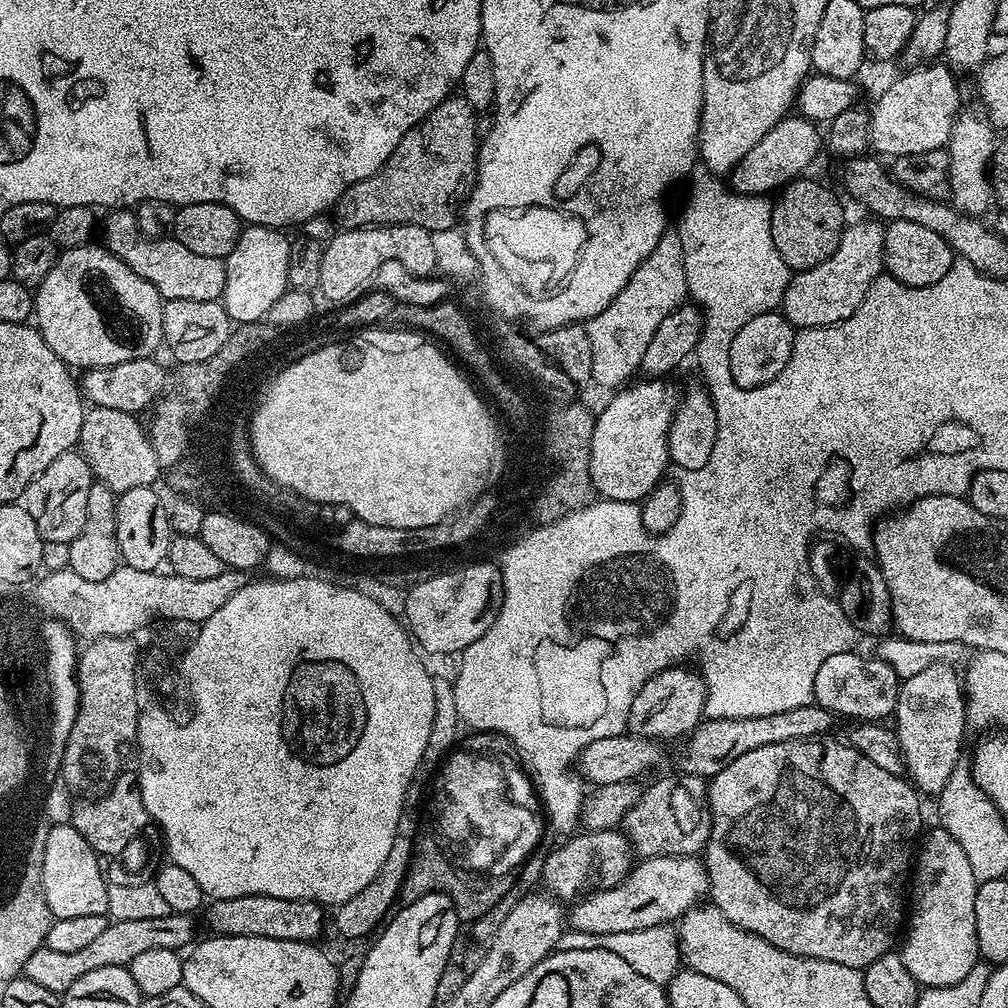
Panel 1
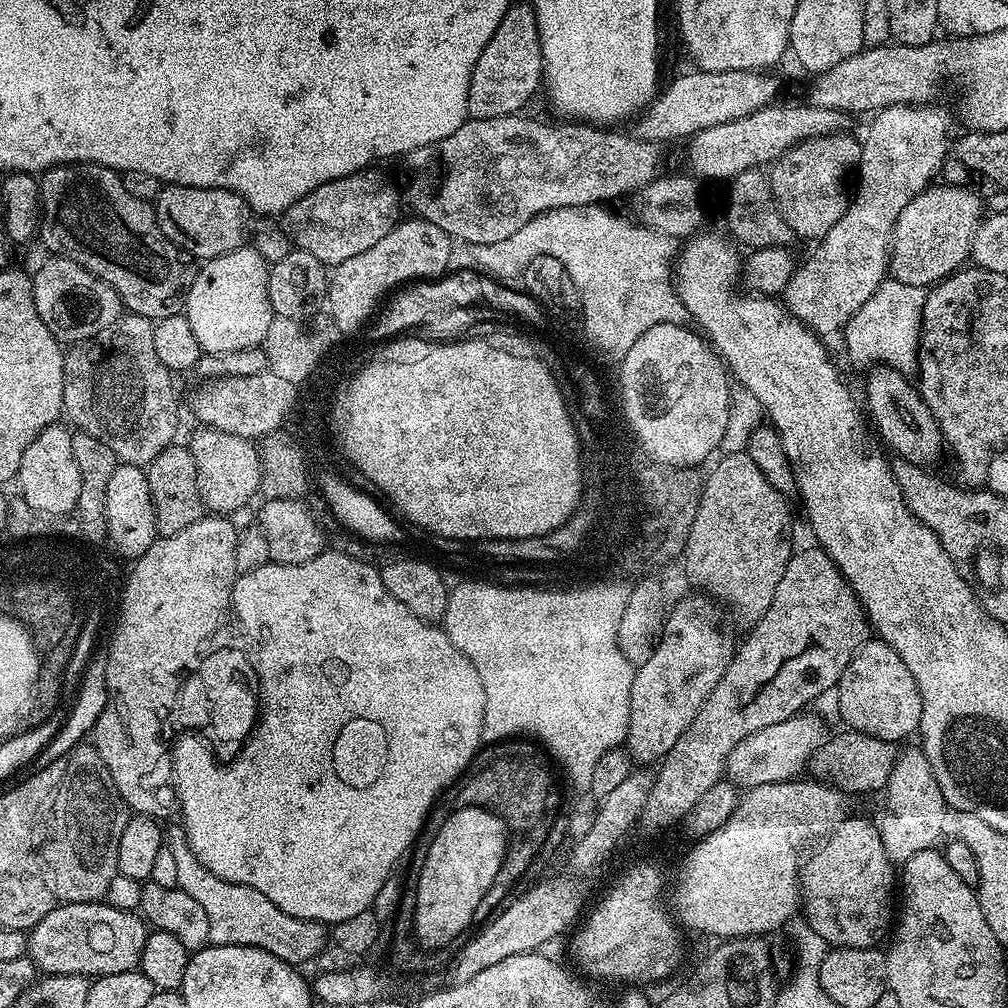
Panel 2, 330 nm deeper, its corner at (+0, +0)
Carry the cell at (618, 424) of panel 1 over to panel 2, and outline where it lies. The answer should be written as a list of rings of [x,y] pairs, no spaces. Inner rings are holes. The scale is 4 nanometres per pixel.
[[[684,324],[650,326],[650,330],[634,342],[624,364],[624,397],[628,400],[628,415],[635,424],[636,433],[651,449],[658,463],[677,470],[700,466],[712,451],[720,448],[732,405],[728,380],[730,384],[730,373],[724,361],[716,355],[716,349],[699,331],[691,332]]]

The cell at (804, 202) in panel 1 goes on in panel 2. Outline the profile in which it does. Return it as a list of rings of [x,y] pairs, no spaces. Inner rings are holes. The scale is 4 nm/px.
[[[847,131],[831,132],[829,136],[815,136],[788,148],[771,165],[772,196],[778,210],[790,226],[793,237],[818,242],[838,223],[838,218],[848,208],[849,189],[844,189],[844,179],[853,175],[860,162],[859,139],[847,136]]]

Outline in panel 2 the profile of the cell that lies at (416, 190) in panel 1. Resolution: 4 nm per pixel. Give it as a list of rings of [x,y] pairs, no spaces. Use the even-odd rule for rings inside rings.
[[[376,170],[355,172],[352,176],[343,176],[334,182],[326,182],[318,186],[318,190],[310,190],[306,198],[298,198],[294,206],[290,206],[282,214],[282,227],[295,247],[300,248],[306,254],[314,254],[318,262],[325,266],[335,266],[346,262],[346,258],[354,258],[370,250],[381,240],[390,234],[390,230],[401,219],[400,200],[402,204],[402,192],[395,188],[386,177]]]

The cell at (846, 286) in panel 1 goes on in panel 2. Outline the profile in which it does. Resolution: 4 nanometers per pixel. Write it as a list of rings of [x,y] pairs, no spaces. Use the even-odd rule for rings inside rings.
[[[936,182],[917,194],[898,214],[896,225],[892,231],[890,245],[891,279],[927,289],[929,286],[945,280],[953,272],[965,267],[972,255],[972,239],[976,236],[976,228],[982,219],[982,201],[971,187],[947,182]]]

